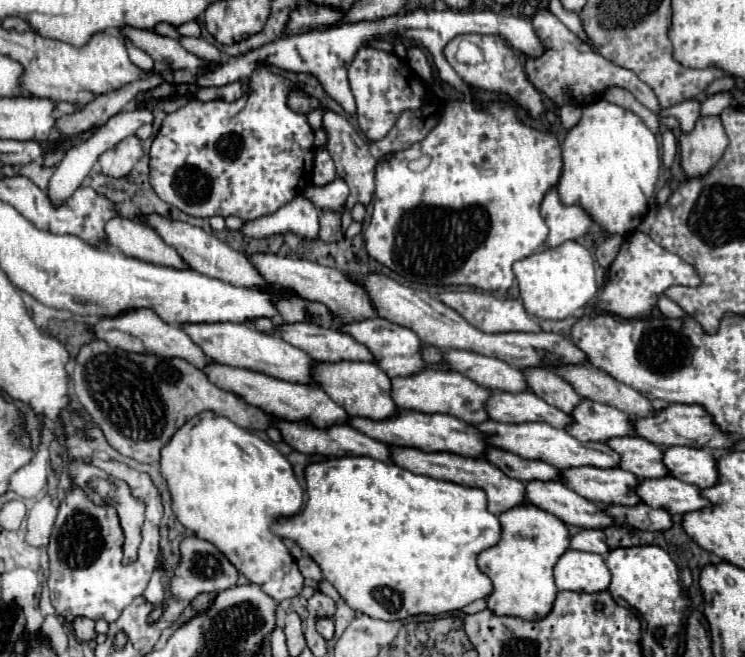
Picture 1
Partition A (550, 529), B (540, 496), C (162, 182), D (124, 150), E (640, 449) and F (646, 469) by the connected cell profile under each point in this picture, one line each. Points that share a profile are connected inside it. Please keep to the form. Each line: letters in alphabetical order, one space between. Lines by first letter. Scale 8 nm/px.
A
B
C
D
E F

